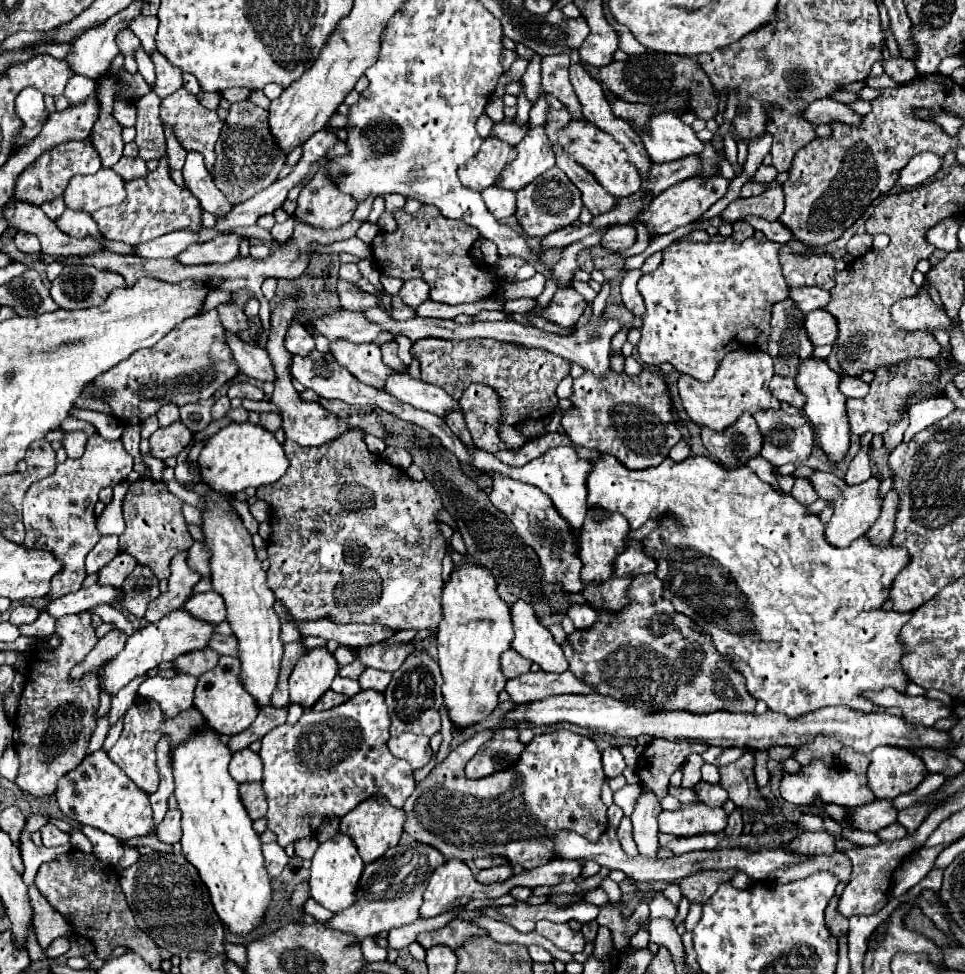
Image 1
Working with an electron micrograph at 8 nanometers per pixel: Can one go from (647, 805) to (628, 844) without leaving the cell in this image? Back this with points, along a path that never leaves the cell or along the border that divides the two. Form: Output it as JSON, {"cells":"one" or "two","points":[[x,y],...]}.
{"cells":"two","points":[[630,817],[630,819],[632,820],[633,838],[637,843],[637,848],[640,855]]}

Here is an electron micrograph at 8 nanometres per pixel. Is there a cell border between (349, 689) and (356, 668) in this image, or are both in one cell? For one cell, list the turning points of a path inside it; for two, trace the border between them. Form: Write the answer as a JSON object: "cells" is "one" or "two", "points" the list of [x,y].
{"cells":"two","points":[[338,675],[342,676],[343,678],[358,681]]}

